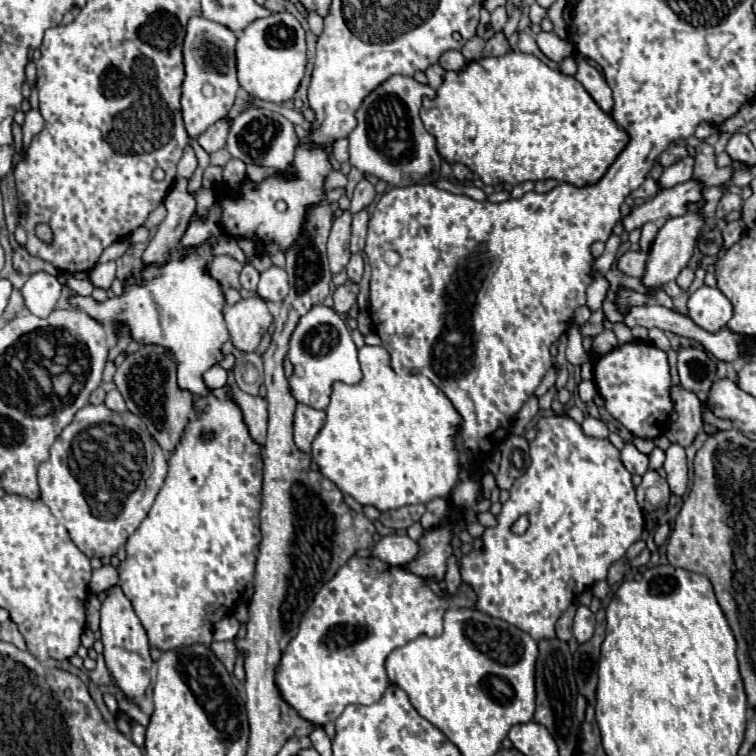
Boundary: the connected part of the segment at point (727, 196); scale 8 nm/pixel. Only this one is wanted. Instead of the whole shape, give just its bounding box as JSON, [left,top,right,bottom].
[718,191,742,219]

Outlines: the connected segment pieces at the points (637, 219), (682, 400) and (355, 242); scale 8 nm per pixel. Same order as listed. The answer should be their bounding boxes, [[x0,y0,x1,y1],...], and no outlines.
[[622,179,702,233],[664,387,704,447],[350,209,368,253]]

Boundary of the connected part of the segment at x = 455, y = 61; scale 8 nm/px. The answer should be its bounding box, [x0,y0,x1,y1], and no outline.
[440,51,466,71]

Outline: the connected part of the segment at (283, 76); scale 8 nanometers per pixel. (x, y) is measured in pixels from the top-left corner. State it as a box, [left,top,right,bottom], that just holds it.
[236,13,306,103]

